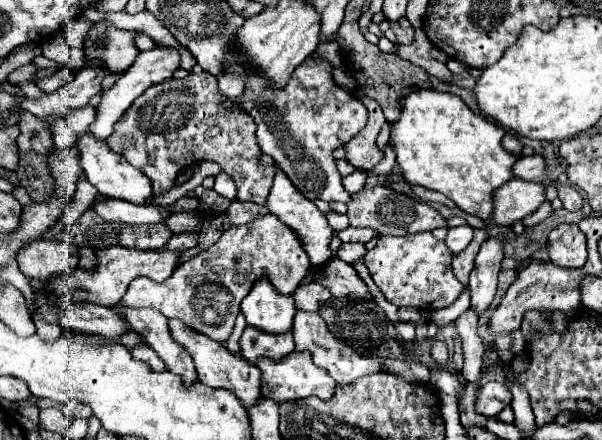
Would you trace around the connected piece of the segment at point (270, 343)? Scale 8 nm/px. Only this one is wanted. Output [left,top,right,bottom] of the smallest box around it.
[239,326,295,364]

